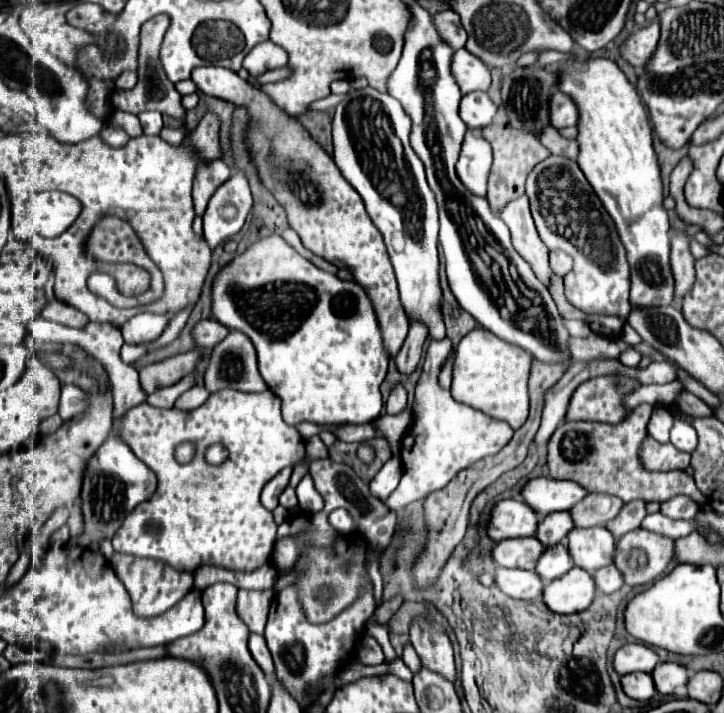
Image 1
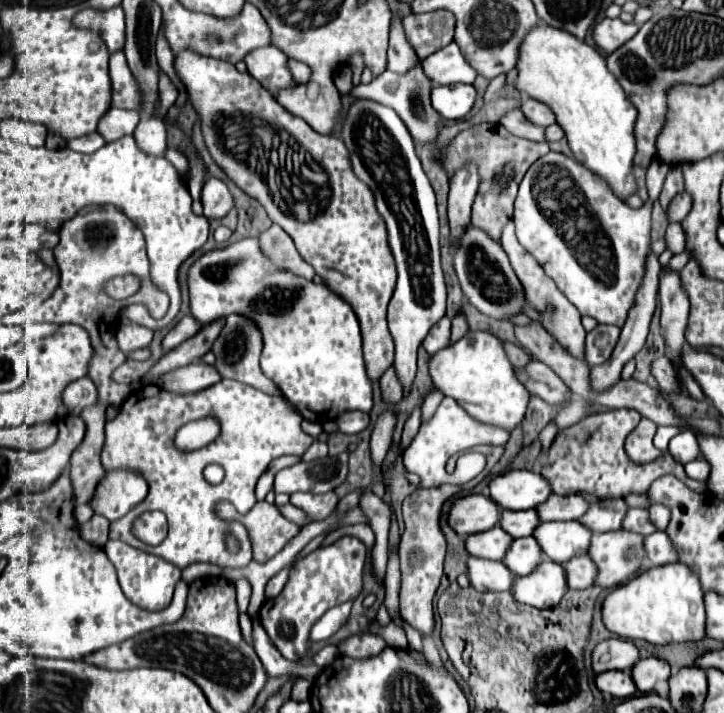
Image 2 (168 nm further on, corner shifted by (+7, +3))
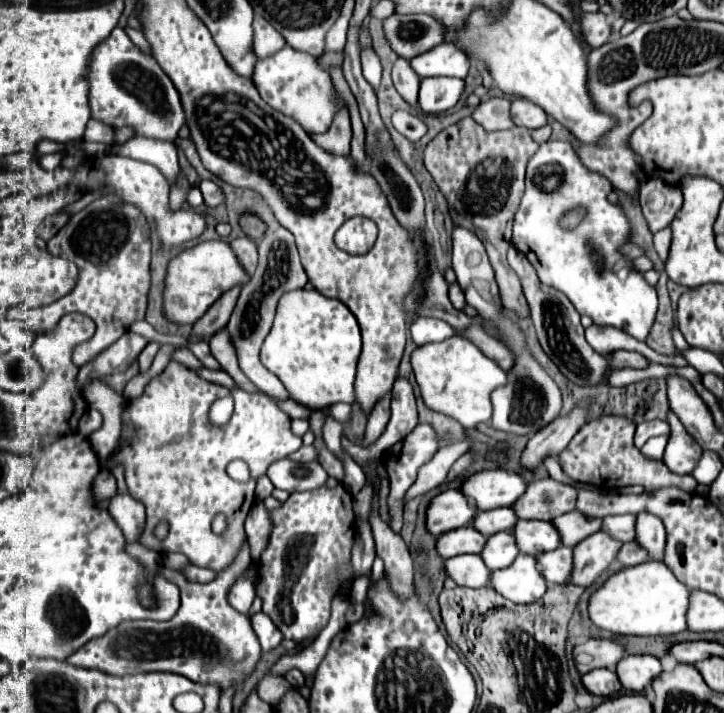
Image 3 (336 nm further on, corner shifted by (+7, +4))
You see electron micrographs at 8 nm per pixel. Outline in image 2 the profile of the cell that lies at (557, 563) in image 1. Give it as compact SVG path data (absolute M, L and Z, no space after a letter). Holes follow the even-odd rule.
M521 537L521 539L511 541L507 555L503 559L503 565L513 575L529 575L543 559L545 559L545 555L543 555L543 551L539 551L539 545L535 543L535 539Z

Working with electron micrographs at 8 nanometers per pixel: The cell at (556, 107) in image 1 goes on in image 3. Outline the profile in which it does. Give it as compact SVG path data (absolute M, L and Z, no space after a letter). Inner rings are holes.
M527 98L513 100L511 116L513 116L513 122L517 126L525 126L525 128L531 128L531 130L541 128L541 126L547 124L547 114L543 112L543 108L529 102Z

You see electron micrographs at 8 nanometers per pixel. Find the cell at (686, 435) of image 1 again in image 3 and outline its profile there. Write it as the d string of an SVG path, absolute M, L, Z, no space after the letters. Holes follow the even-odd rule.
M671 412L669 414L669 426L671 426L671 438L665 448L663 462L675 472L675 474L691 474L697 460L701 458L703 450L701 446L687 434L685 426L679 422L679 418Z

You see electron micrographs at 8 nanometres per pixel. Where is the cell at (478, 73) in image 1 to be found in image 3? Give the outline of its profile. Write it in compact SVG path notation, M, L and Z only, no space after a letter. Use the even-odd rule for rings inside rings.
M443 42L435 46L433 50L415 56L411 60L411 68L421 76L453 76L453 78L465 78L469 74L469 58L465 52L461 52L453 42Z

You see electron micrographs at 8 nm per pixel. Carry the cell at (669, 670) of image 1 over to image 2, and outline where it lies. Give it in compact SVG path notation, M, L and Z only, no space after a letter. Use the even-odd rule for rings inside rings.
M659 657L639 659L631 667L631 679L641 693L649 693L649 691L655 689L657 681L667 681L669 679L669 663L659 659Z

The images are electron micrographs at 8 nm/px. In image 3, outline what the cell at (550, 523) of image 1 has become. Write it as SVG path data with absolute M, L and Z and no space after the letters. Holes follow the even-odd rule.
M495 508L495 510L489 510L489 512L477 512L475 516L475 528L485 534L485 536L491 536L491 534L497 534L497 532L511 532L515 528L515 522L517 522L517 514L513 508Z

